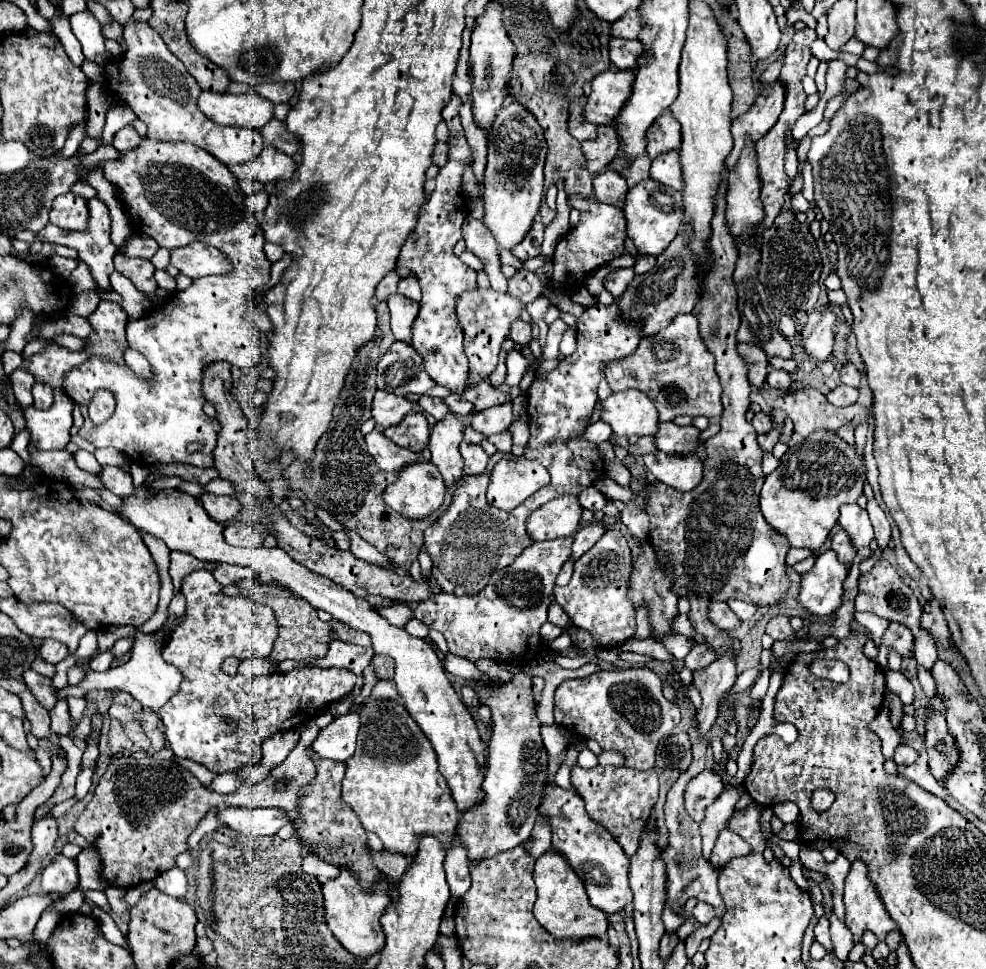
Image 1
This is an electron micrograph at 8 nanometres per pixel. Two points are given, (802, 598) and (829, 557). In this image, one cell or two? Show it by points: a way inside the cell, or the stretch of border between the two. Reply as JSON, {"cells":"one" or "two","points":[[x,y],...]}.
{"cells":"one","points":[[814,582]]}

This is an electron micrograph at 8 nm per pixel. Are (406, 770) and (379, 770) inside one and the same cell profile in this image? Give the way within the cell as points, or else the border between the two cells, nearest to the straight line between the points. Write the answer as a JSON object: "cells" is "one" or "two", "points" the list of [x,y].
{"cells":"one","points":[[392,774]]}

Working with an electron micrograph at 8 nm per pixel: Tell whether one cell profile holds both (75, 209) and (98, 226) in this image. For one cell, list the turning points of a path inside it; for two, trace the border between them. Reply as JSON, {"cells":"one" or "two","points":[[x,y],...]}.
{"cells":"two","points":[[49,223],[73,233],[87,230],[90,217],[88,201]]}

